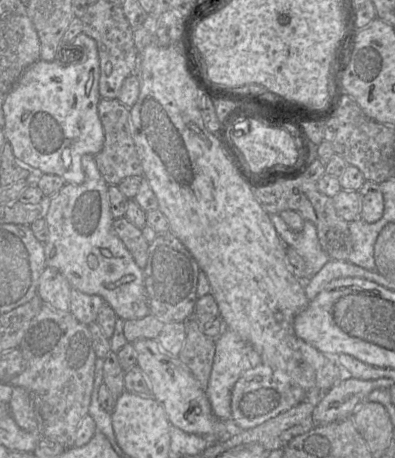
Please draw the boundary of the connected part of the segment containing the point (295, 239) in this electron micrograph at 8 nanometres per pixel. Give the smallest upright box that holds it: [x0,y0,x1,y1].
[270,214,330,279]

